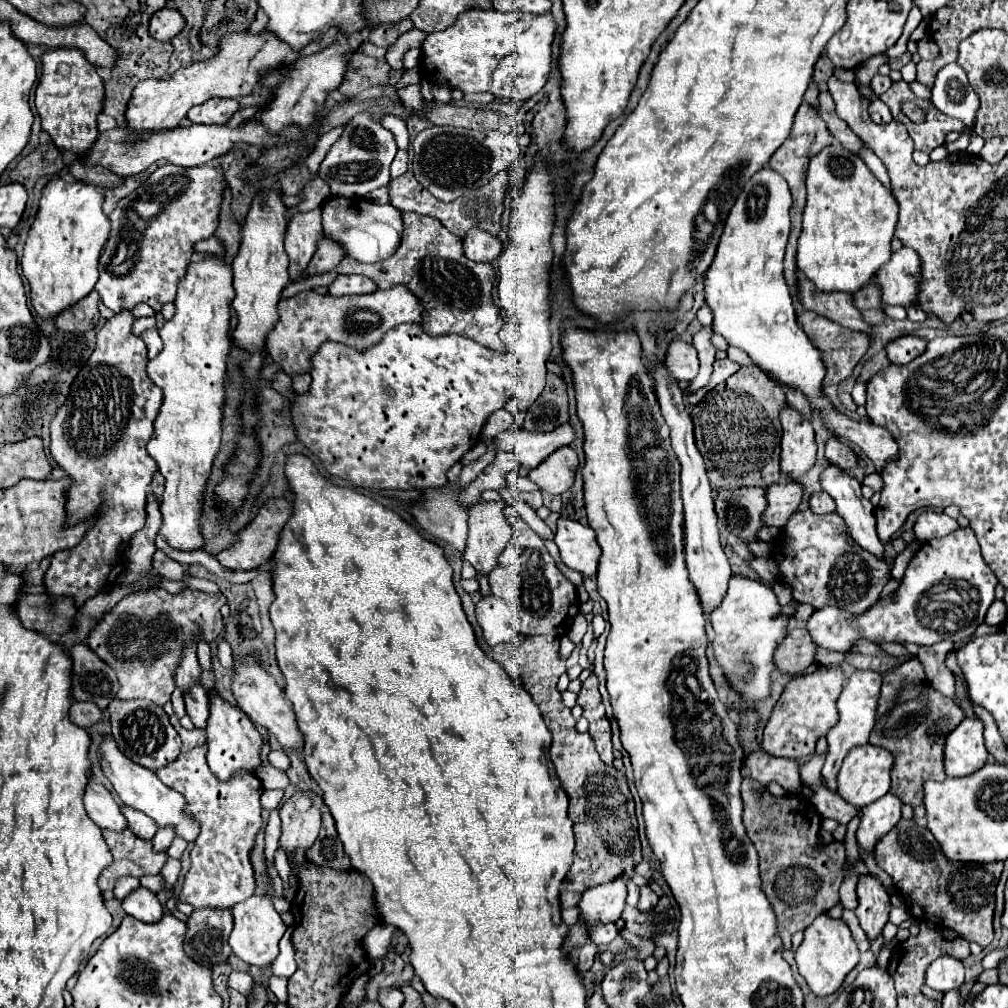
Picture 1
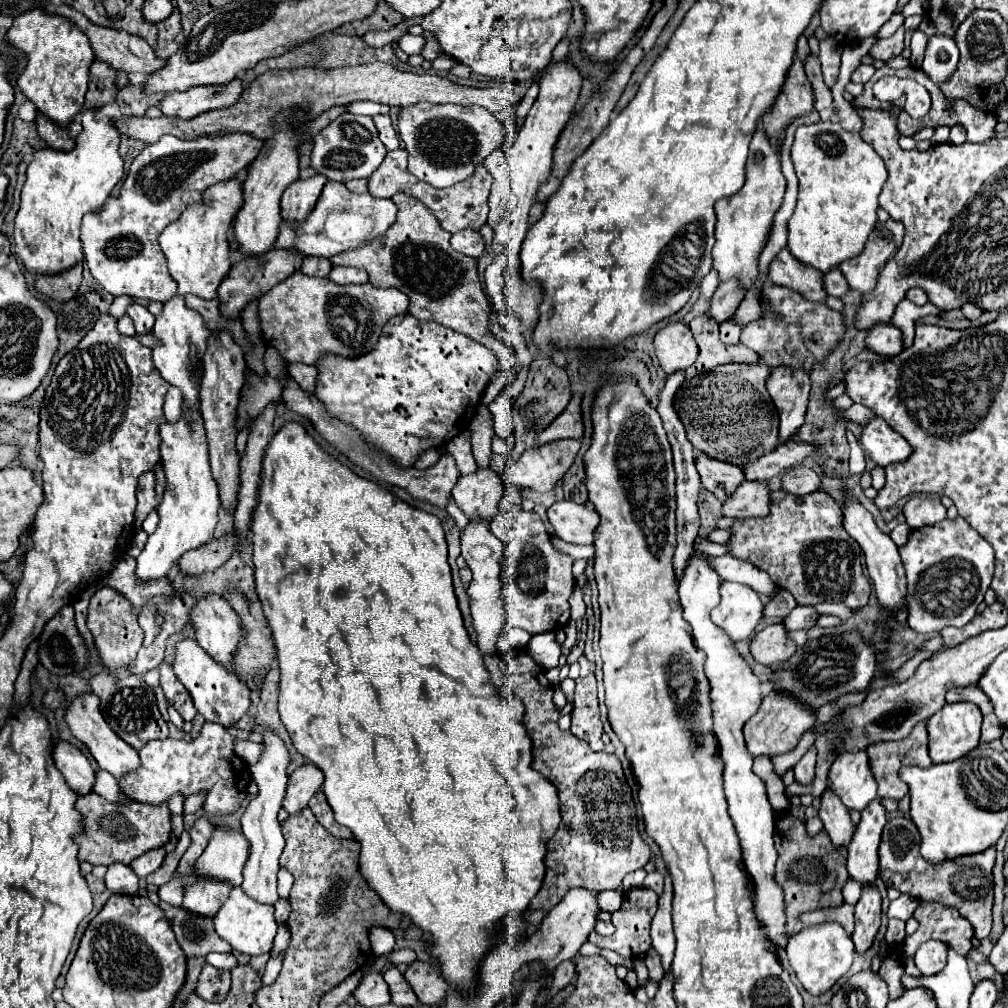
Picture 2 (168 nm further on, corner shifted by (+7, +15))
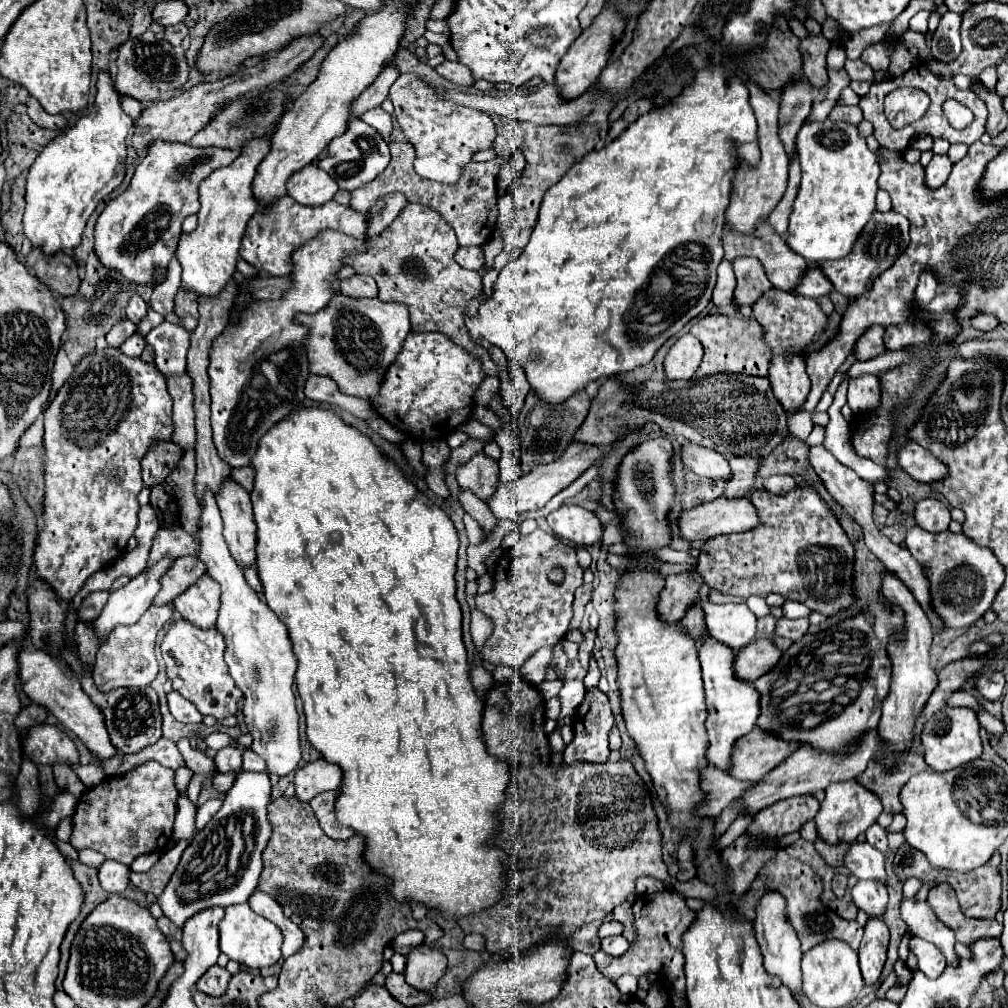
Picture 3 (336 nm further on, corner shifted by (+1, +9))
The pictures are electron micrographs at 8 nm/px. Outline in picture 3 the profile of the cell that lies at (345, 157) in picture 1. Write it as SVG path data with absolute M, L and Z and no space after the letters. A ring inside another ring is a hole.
M350 118L348 128L344 134L336 136L328 146L328 158L320 160L320 170L328 172L328 176L342 188L342 190L356 190L366 182L374 180L390 162L390 150L384 138L360 118Z

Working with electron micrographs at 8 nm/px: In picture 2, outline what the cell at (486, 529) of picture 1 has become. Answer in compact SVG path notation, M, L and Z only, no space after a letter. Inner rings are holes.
M478 468L474 474L460 476L452 488L452 498L468 514L468 518L492 520L498 502L504 496L500 476L492 468Z

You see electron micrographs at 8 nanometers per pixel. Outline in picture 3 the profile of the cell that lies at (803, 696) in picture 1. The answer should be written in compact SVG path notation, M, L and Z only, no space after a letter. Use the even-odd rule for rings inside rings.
M756 726L750 734L738 738L734 744L730 774L742 782L756 782L798 748L800 742L782 740L778 734L760 730Z

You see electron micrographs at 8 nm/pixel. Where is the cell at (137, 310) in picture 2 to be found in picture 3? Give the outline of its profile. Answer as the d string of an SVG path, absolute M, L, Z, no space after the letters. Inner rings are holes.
M132 296L130 298L130 304L126 308L126 316L134 322L134 324L140 324L140 320L146 318L146 312L148 312L148 304L140 298L140 296Z

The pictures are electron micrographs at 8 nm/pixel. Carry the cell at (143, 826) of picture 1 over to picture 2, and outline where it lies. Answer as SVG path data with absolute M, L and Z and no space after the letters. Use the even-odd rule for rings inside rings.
M98 768L96 770L96 784L94 784L94 792L96 794L100 794L100 796L104 796L106 800L110 800L110 802L126 802L128 798L126 798L126 794L124 792L120 792L120 786L118 786L118 780L110 774L110 772L106 772L106 770L102 770L102 768Z

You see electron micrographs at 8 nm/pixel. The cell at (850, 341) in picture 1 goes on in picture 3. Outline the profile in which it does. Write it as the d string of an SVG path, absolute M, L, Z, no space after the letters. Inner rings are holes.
M778 288L766 290L766 294L758 298L752 310L762 330L766 330L766 344L770 346L774 356L780 356L780 354L806 356L806 348L810 346L810 342L816 340L828 326L828 316L822 312L816 300L800 296L800 294L790 294Z

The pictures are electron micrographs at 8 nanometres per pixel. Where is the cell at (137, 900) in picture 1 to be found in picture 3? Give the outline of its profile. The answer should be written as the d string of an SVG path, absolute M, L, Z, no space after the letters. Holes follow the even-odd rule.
M106 860L98 870L98 878L106 892L122 894L130 884L130 866L114 860Z

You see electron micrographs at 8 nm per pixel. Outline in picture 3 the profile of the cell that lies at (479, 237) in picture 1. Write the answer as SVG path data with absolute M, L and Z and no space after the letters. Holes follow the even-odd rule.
M464 246L464 248L458 248L456 262L462 268L470 268L470 270L484 268L484 250L482 250L482 246L472 246L472 248Z

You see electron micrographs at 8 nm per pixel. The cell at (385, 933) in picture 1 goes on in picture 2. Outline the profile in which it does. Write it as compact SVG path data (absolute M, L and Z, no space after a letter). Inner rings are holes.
M374 928L370 930L370 942L374 956L382 956L394 950L394 934L386 928Z

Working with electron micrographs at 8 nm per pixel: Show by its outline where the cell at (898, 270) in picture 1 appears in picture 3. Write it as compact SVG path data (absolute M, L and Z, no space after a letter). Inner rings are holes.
M890 210L886 214L874 212L874 218L864 228L864 236L860 234L852 252L846 258L840 258L838 262L822 262L820 268L824 270L824 274L828 276L828 280L834 284L834 288L838 292L842 292L848 298L858 298L870 288L870 282L874 276L882 274L896 262L898 254L902 254L908 244L910 244L908 218L904 218L902 214L898 214L894 210Z

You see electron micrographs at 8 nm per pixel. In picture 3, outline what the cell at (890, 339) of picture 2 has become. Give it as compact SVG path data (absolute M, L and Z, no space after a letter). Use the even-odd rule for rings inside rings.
M870 326L866 334L856 342L854 346L854 356L860 360L870 360L880 354L884 354L888 348L884 344L884 328L882 326Z

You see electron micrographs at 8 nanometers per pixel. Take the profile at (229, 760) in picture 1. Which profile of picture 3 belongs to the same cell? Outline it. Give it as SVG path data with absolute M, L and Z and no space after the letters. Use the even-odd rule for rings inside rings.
M178 620L170 626L162 642L162 656L166 660L166 674L172 680L174 690L190 700L200 714L214 716L216 720L236 716L240 710L242 690L234 684L234 678L224 662L224 638L218 630L204 632L186 620Z

